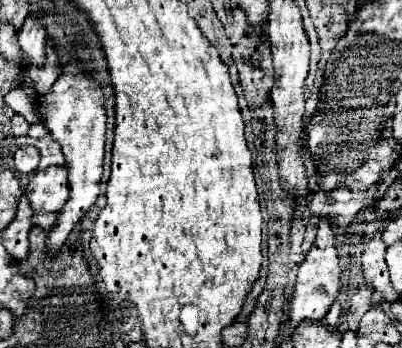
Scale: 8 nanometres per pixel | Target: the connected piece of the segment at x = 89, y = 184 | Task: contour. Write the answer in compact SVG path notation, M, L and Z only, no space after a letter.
M66 66L56 84L36 102L38 116L42 116L44 126L50 130L52 138L60 142L66 156L70 198L58 212L56 224L50 228L46 238L46 256L56 256L56 252L66 242L72 228L82 220L100 194L102 180L102 160L104 160L104 140L106 140L106 110L100 84L96 84L82 68Z

